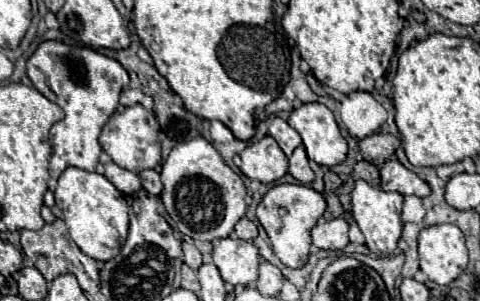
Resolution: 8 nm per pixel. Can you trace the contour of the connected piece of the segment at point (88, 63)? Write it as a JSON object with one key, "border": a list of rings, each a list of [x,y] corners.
{"border":[[[43,42],[27,60],[27,76],[45,98],[59,104],[65,112],[65,118],[51,128],[51,148],[55,156],[49,162],[51,176],[61,176],[67,166],[77,166],[89,172],[95,170],[101,156],[99,134],[115,112],[123,86],[129,82],[125,68],[117,60],[87,46]]]}

